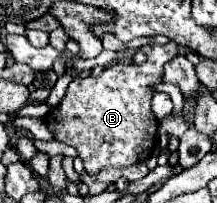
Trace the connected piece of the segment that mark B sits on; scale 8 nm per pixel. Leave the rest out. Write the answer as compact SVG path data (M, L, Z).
M177 43L145 45L141 51L147 55L143 65L109 65L97 77L73 79L63 101L47 115L47 127L53 137L77 149L89 175L109 165L129 167L131 163L139 163L157 145L157 119L151 113L153 87L163 81L163 65L177 55Z

